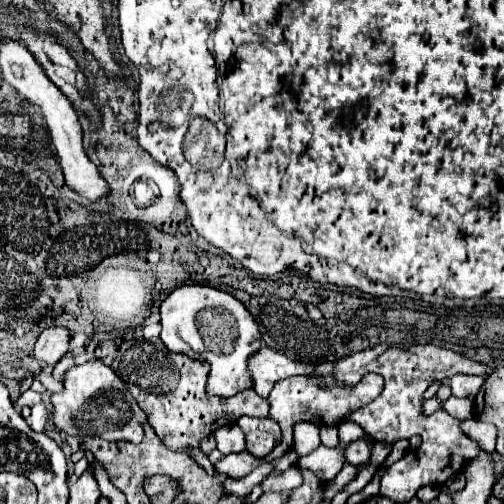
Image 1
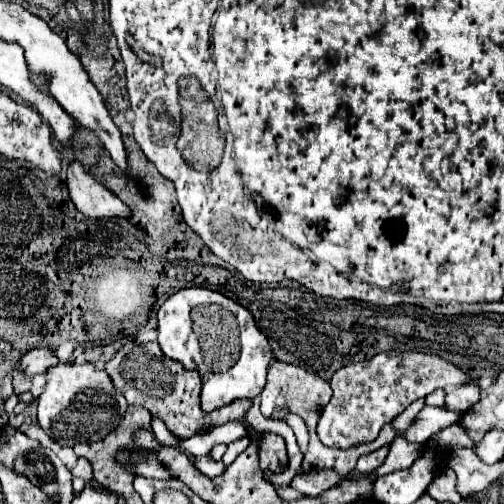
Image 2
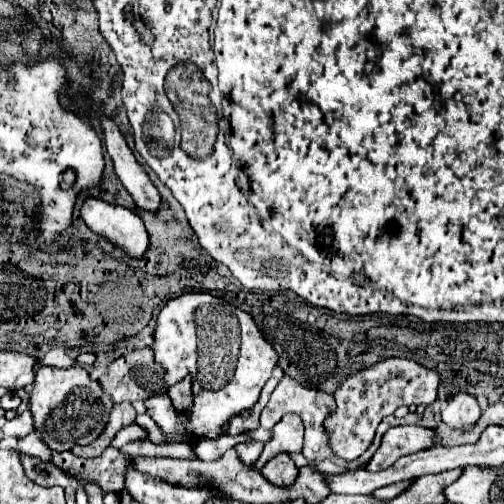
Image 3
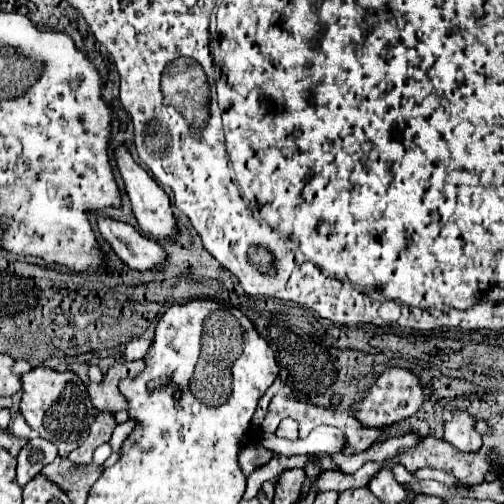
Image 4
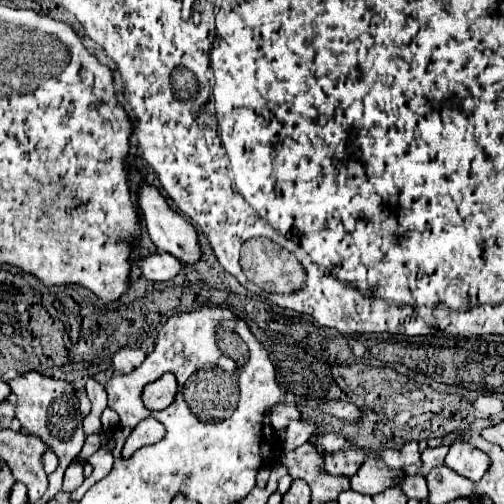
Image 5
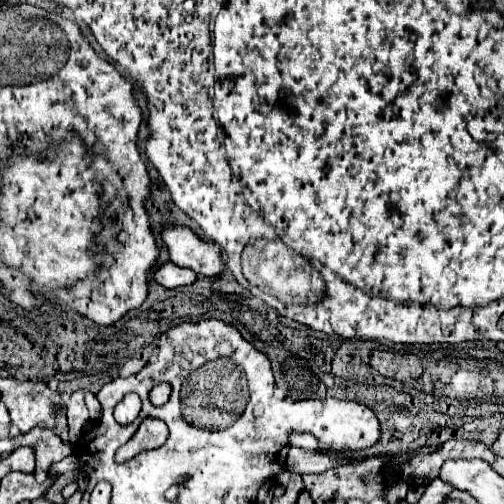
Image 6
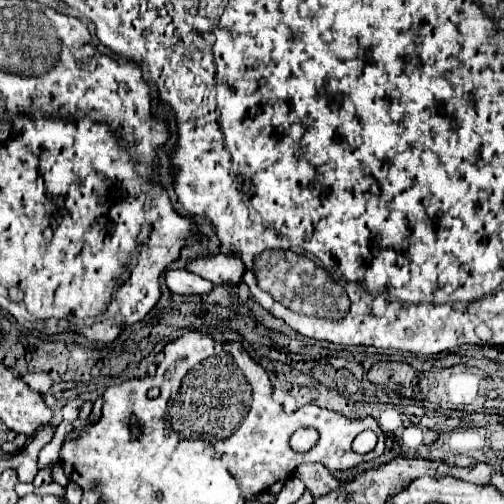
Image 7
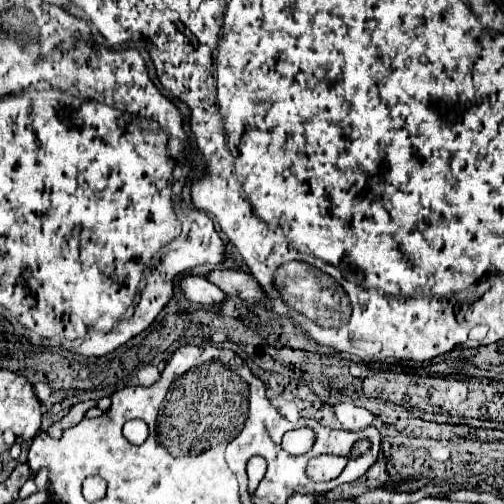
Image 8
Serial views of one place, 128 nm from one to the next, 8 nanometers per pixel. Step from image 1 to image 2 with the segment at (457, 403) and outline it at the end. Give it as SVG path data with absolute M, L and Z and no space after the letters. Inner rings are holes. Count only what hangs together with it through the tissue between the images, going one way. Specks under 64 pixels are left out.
M426 406L422 408L416 418L412 420L412 424L402 432L402 438L410 440L410 442L426 442L432 434L444 430L446 426L454 424L460 420L462 414L456 414L448 408L432 408L432 406Z

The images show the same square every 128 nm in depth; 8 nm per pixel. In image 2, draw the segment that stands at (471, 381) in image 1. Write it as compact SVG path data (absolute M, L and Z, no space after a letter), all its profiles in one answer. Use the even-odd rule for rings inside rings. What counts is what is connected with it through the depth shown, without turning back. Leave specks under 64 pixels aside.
M460 384L446 394L446 408L452 412L466 412L480 400L478 384Z

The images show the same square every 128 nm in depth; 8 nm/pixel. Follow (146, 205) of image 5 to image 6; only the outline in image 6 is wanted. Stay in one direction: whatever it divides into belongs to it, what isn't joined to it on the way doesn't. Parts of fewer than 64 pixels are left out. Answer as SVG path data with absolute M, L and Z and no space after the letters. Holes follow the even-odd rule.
M172 226L162 232L162 238L170 250L170 260L182 268L190 268L200 276L216 278L224 272L226 260L220 246L202 242L190 228Z

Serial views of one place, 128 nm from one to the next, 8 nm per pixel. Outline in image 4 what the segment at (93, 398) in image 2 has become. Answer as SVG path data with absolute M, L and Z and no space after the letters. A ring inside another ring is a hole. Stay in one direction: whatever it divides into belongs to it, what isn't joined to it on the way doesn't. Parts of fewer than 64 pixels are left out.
M32 368L22 378L22 402L20 414L26 418L26 424L38 432L40 438L50 440L58 446L60 458L66 458L72 450L76 450L86 434L90 424L94 422L98 410L92 408L86 386L74 372L56 372L52 368Z

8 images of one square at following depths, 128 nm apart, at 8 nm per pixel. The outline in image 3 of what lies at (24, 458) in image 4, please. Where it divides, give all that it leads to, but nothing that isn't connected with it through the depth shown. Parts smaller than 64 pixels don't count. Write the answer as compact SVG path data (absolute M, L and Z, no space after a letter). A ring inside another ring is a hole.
M28 434L22 440L18 440L16 450L20 454L28 454L28 456L34 456L34 458L44 458L44 460L50 460L52 458L50 448L36 434Z

